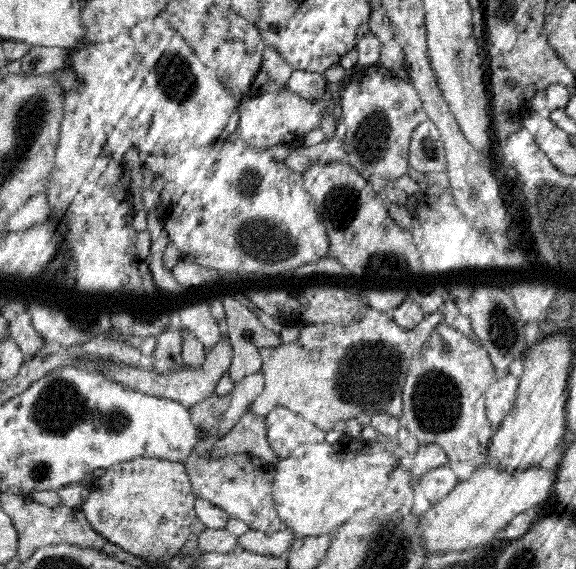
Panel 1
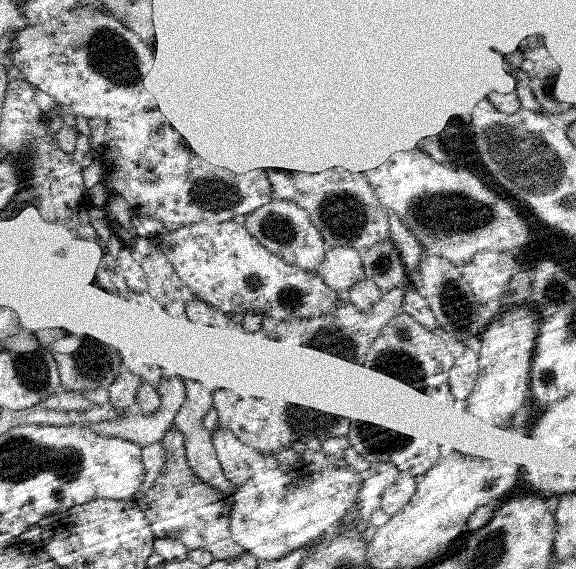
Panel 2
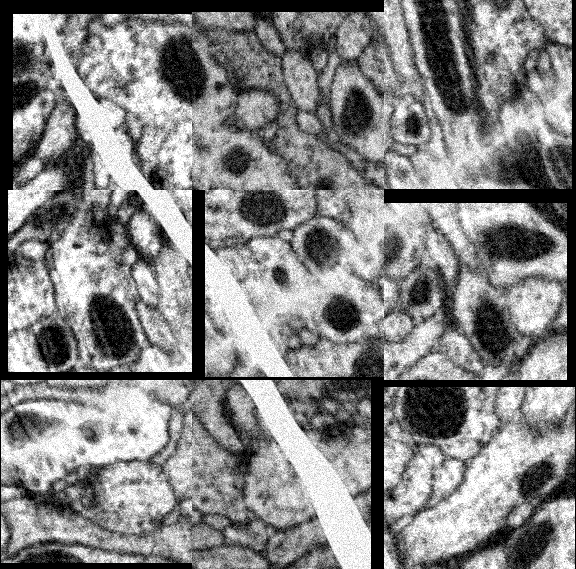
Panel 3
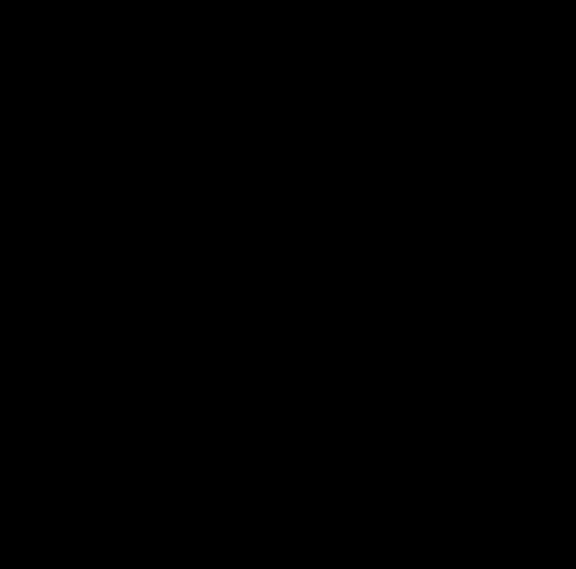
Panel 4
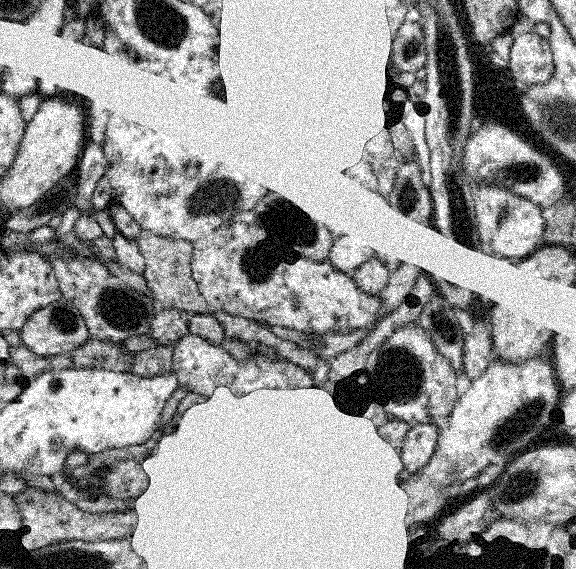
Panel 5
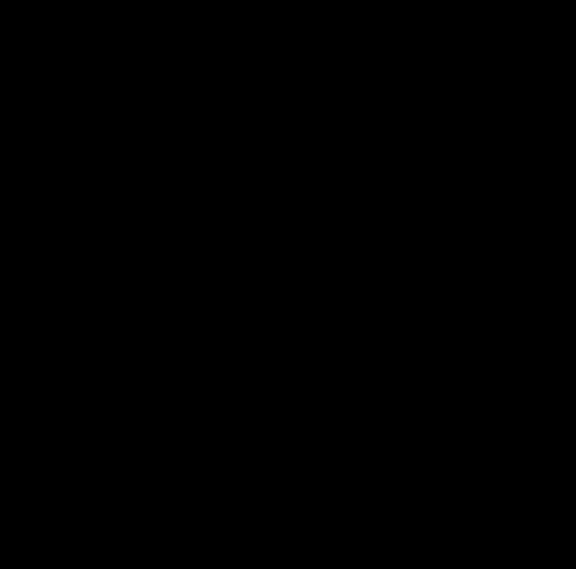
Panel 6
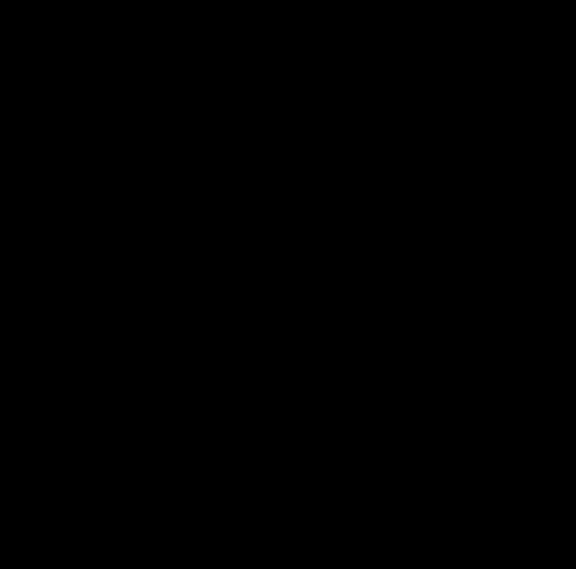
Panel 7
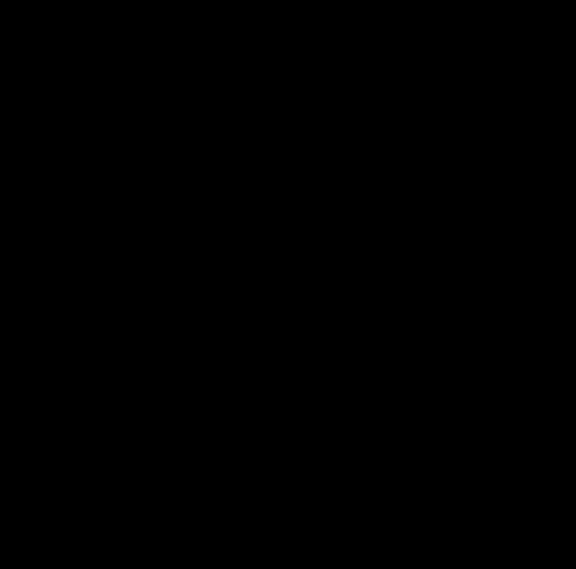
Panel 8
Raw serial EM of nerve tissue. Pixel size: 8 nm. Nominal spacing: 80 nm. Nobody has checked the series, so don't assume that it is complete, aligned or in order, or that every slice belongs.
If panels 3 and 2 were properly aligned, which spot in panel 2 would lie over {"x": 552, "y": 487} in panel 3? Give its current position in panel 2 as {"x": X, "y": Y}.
{"x": 510, "y": 486}

